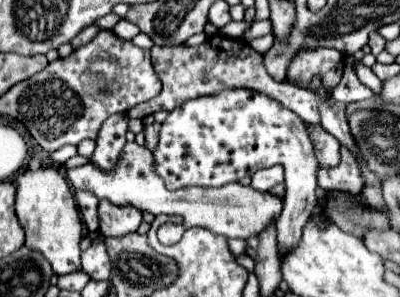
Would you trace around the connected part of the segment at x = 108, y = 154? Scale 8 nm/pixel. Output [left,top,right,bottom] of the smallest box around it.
[91,115,129,171]

